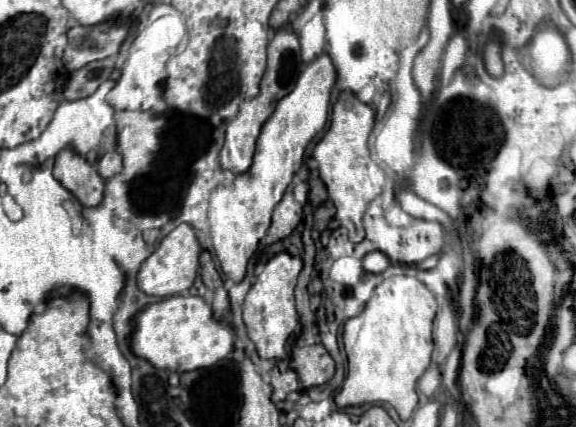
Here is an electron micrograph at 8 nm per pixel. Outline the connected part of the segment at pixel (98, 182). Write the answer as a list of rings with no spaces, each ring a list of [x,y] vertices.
[[[64,149],[58,153],[54,163],[54,177],[84,205],[96,207],[104,195],[104,179],[98,175],[96,167],[92,167],[82,155],[72,149]]]

